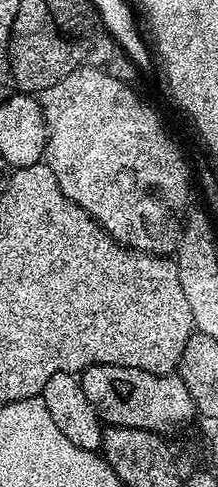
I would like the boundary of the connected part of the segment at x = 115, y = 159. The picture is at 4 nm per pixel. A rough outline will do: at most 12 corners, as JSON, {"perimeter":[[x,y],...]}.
{"perimeter":[[106,68],[41,94],[61,191],[140,253],[171,255],[193,177]]}

